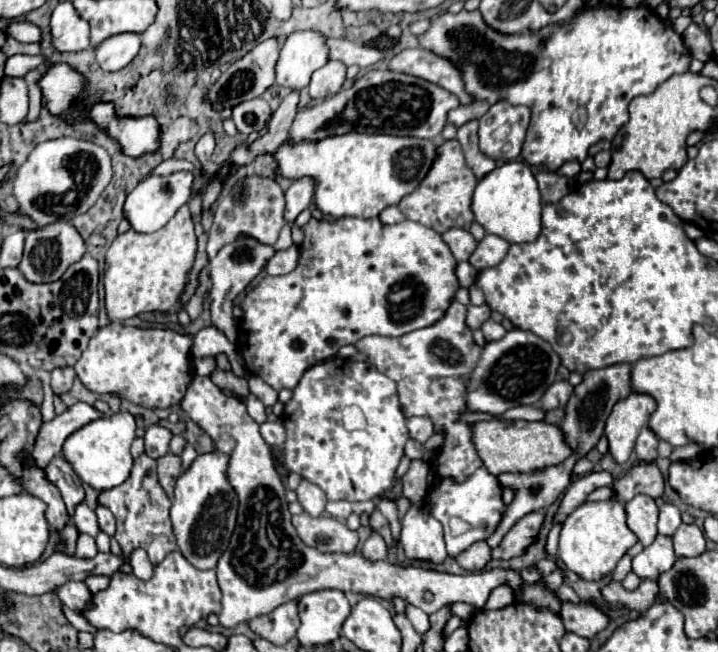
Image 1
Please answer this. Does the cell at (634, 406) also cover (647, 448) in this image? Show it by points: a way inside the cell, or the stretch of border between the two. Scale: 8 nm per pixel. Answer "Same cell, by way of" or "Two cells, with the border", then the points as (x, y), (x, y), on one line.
Two cells, with the border (633, 456), (634, 447), (637, 438), (639, 437), (640, 431), (644, 428), (644, 425), (648, 425)

